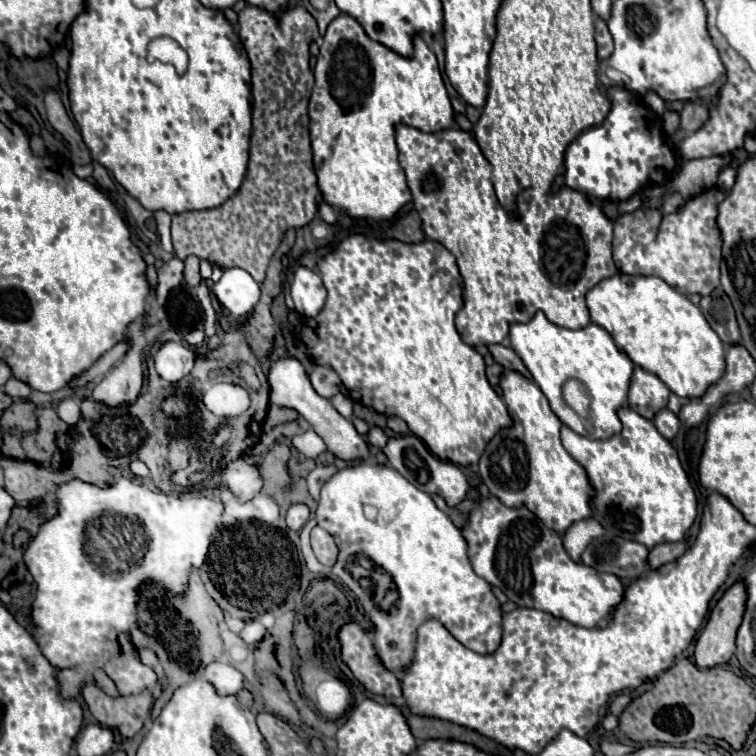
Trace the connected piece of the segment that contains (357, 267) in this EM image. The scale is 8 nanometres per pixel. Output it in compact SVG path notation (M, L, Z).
M355 234L319 262L319 272L327 288L327 302L301 334L301 346L309 358L315 364L331 366L355 402L375 408L379 414L405 420L409 430L441 460L475 466L491 438L501 428L513 426L513 420L485 376L483 356L473 346L467 346L455 328L455 316L463 308L463 280L455 256L435 240L403 244L397 240L369 240Z

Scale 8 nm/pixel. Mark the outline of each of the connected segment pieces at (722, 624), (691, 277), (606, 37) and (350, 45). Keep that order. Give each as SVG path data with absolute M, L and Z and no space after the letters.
M735 582L713 608L695 644L695 666L717 668L735 654L735 632L743 618L743 582Z
M709 188L699 196L685 202L675 214L665 214L659 226L655 246L651 250L651 276L663 278L679 294L707 296L719 286L719 264L723 238L717 228L717 204L721 204L725 192L721 188Z
M595 16L595 42L597 42L597 54L599 58L607 58L611 54L611 48L613 48L613 40L611 40L611 34L607 30L607 24L603 18Z
M341 14L339 20L333 20L327 28L323 44L319 48L315 64L315 88L309 104L311 116L311 148L313 148L313 166L317 174L317 186L323 194L323 200L347 214L351 218L373 218L389 220L405 204L409 204L411 192L405 180L405 172L399 166L399 152L395 144L397 124L413 126L421 132L441 132L455 126L455 112L437 64L435 54L429 50L421 36L415 38L413 58L403 58L383 44L375 44L361 28L361 24Z

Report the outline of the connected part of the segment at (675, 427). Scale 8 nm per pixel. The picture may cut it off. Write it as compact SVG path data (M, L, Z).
M661 410L661 412L657 412L657 416L653 418L653 424L655 424L655 428L667 438L667 440L675 440L675 436L677 436L677 432L679 432L679 428L681 428L681 422L679 422L679 418L671 412L671 410Z

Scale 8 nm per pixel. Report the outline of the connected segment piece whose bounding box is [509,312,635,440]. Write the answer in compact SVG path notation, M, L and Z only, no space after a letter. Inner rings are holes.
M537 312L533 320L529 320L527 324L511 324L509 342L511 348L523 360L523 364L527 366L527 370L531 372L535 384L547 396L551 410L565 426L569 426L581 436L599 438L599 440L607 440L621 432L623 424L617 416L617 410L627 404L627 394L629 394L629 384L635 364L625 354L619 352L619 348L615 346L615 342L611 340L605 328L599 328L597 324L589 324L587 328L581 330L569 330L551 324L543 312ZM569 378L581 380L589 390L587 416L581 416L561 398L561 386Z

